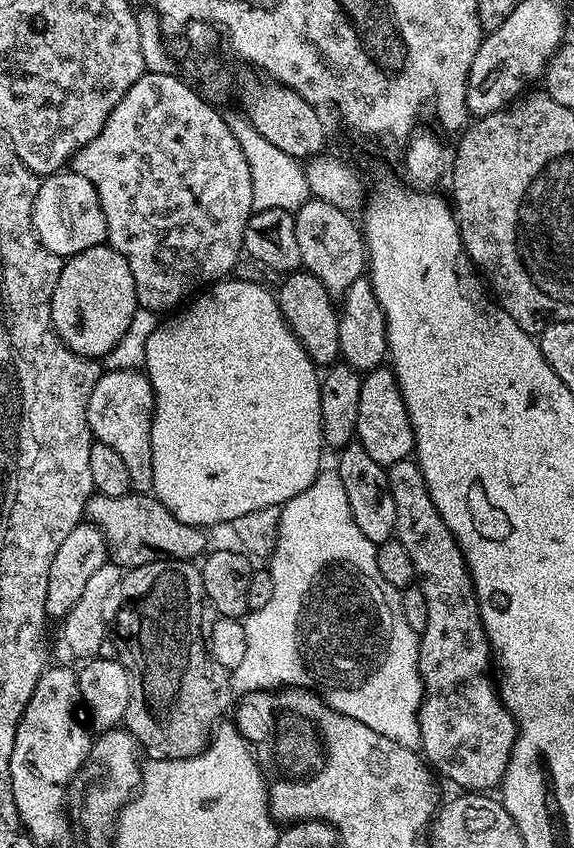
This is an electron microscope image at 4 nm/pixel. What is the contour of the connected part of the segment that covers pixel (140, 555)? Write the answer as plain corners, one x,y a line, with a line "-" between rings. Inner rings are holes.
131,491
128,495
118,498
93,494
88,497
86,516
94,527
102,530
108,543
111,563
119,564
125,570
146,566
155,560
192,562
203,557
206,552
205,529
178,522
178,518
174,518
174,514
170,514
166,506
162,506
162,502
152,494

